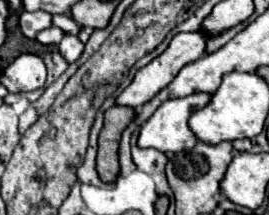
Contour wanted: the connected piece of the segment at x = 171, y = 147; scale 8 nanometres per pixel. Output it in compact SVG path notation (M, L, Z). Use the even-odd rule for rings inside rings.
M205 92L165 100L141 126L137 144L141 148L155 148L161 152L191 150L197 144L197 136L189 130L187 120L195 110L207 106L209 100L211 94Z

